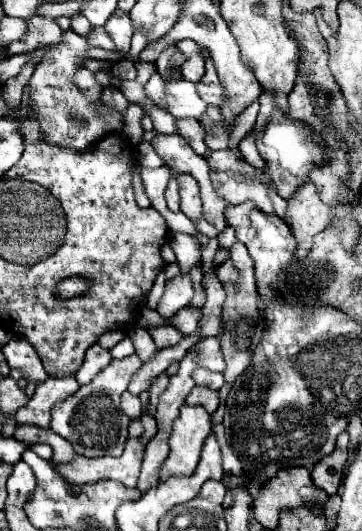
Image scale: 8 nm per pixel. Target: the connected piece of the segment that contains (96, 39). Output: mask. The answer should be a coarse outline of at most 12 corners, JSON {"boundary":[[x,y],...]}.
{"boundary":[[92,27],[86,41],[92,47],[116,51],[104,27]]}

